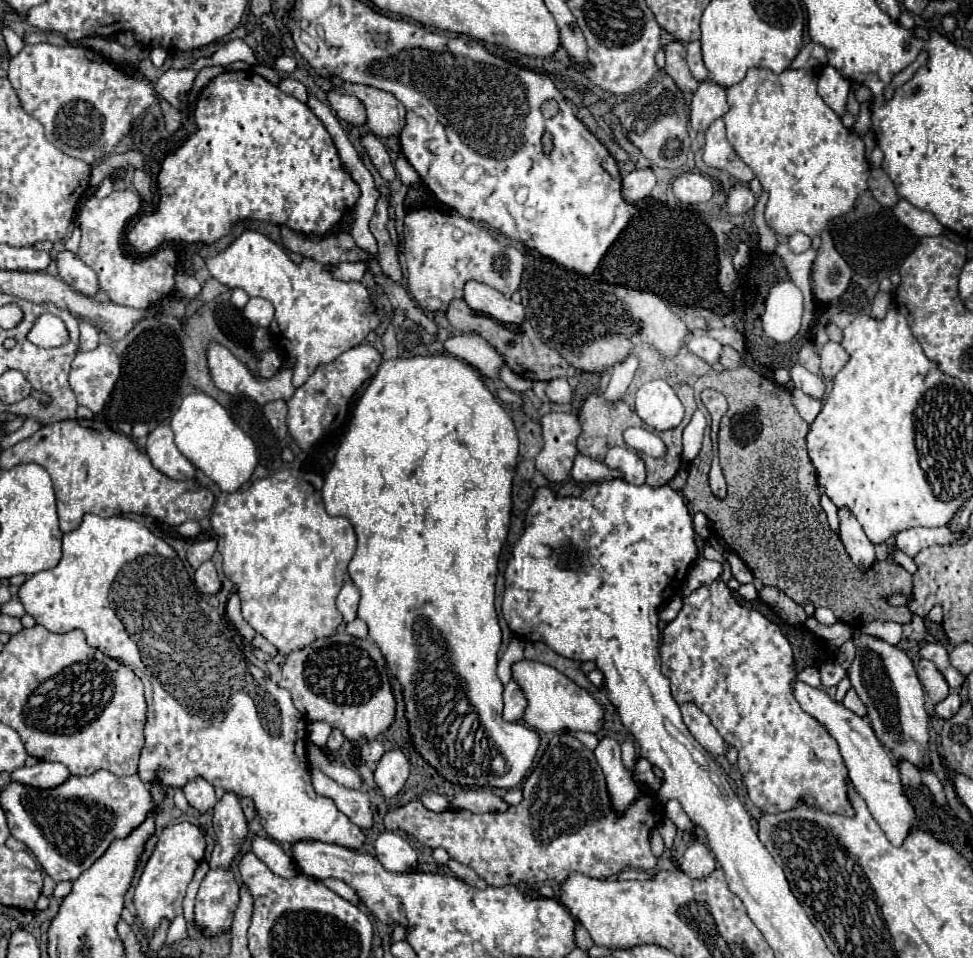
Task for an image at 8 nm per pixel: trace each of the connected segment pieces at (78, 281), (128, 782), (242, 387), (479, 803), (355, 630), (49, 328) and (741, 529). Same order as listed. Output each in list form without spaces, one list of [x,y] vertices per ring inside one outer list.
[[[61,250],[57,254],[57,270],[59,278],[69,284],[73,290],[83,292],[85,296],[95,296],[99,290],[99,282],[95,272],[81,262],[81,258],[69,250]]]
[[[97,770],[91,776],[71,776],[53,790],[37,790],[11,782],[1,792],[1,806],[7,812],[11,836],[29,846],[55,882],[71,882],[79,878],[115,838],[129,836],[131,830],[147,818],[153,800],[137,774],[117,778],[107,770]]]
[[[211,344],[209,346],[209,352],[207,352],[207,358],[209,358],[209,368],[211,368],[211,376],[213,376],[213,382],[227,394],[237,394],[237,396],[249,396],[251,400],[255,400],[257,404],[269,404],[273,400],[289,400],[295,392],[295,386],[291,384],[291,370],[287,372],[277,372],[273,378],[269,380],[263,380],[259,376],[253,376],[249,372],[249,368],[239,362],[227,348],[219,346],[219,344]]]
[[[479,788],[479,790],[461,790],[451,798],[449,808],[453,810],[465,808],[471,812],[505,812],[509,804],[501,796],[493,794],[491,790]]]
[[[355,618],[353,622],[349,622],[345,630],[347,630],[351,636],[357,636],[357,638],[367,638],[367,624],[365,624],[363,620],[359,620],[359,618]]]
[[[43,314],[37,318],[35,326],[31,328],[29,336],[27,336],[35,346],[41,348],[57,348],[69,342],[69,332],[63,324],[61,318],[53,316],[53,314]]]
[[[749,366],[723,370],[717,374],[707,374],[697,378],[697,382],[693,384],[695,398],[699,398],[699,394],[705,388],[719,390],[729,402],[729,410],[723,416],[721,430],[719,430],[719,460],[721,460],[723,476],[727,480],[727,496],[725,500],[715,498],[709,484],[699,482],[693,464],[689,464],[689,478],[687,478],[687,486],[683,488],[683,496],[691,504],[693,512],[703,512],[707,516],[713,534],[721,538],[745,562],[745,566],[753,572],[757,580],[761,580],[765,586],[779,588],[797,604],[803,606],[807,602],[813,602],[815,608],[819,606],[831,608],[837,620],[845,624],[853,624],[857,628],[873,620],[909,624],[913,620],[911,610],[907,606],[895,608],[887,602],[887,598],[893,594],[903,594],[911,598],[913,576],[897,562],[889,562],[889,560],[875,562],[867,574],[861,572],[851,562],[839,536],[829,528],[827,516],[819,504],[821,488],[817,484],[815,468],[807,456],[807,446],[805,446],[809,424],[799,416],[797,408],[793,406],[791,392],[785,386],[765,380]]]

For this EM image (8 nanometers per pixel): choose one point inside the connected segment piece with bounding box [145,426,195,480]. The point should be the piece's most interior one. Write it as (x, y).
(161, 449)

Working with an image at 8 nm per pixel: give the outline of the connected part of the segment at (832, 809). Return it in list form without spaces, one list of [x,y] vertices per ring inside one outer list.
[[[715,580],[683,598],[681,612],[663,630],[659,654],[663,662],[661,670],[671,680],[675,702],[693,702],[699,706],[711,718],[711,724],[723,740],[739,750],[739,770],[747,784],[749,798],[763,814],[787,812],[801,802],[827,814],[855,814],[847,796],[849,776],[835,738],[821,722],[805,714],[793,696],[793,678],[797,676],[793,648],[775,622],[753,608],[741,606],[727,584]]]

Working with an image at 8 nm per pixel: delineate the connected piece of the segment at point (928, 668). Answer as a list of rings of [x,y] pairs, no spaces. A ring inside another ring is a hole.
[[[919,660],[919,664],[917,664],[917,676],[919,676],[919,680],[921,680],[921,684],[923,684],[923,688],[925,688],[929,700],[933,704],[943,702],[947,698],[949,686],[947,686],[945,678],[941,676],[941,672],[935,668],[933,662]]]

